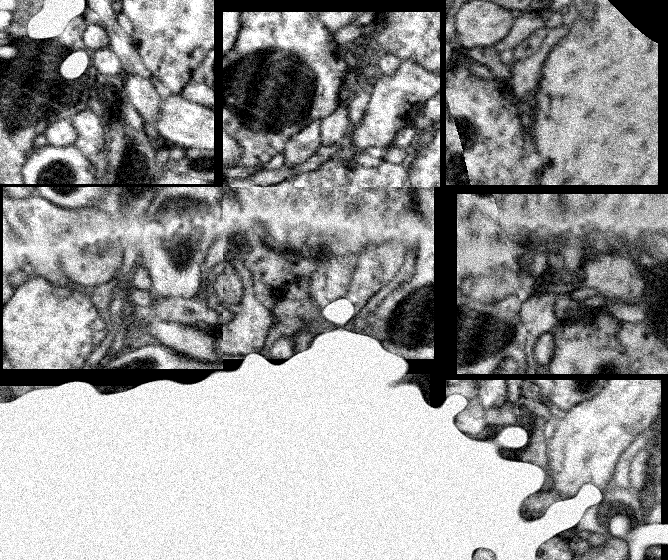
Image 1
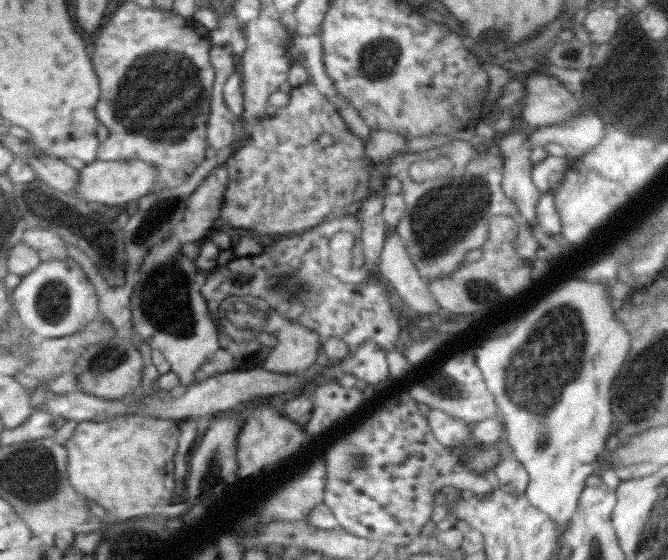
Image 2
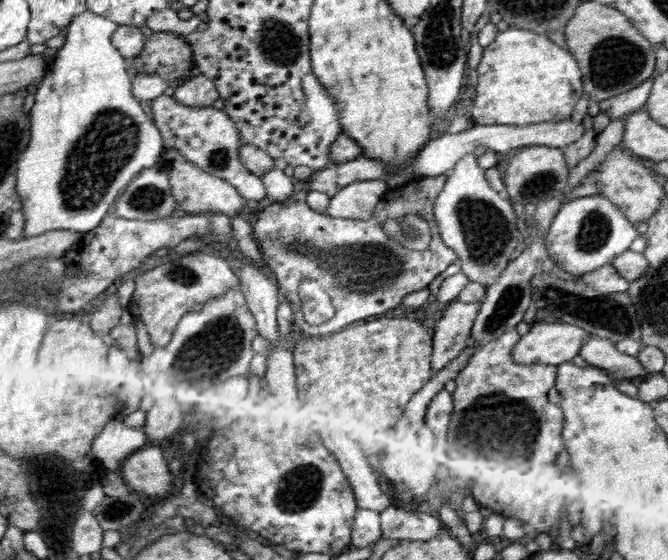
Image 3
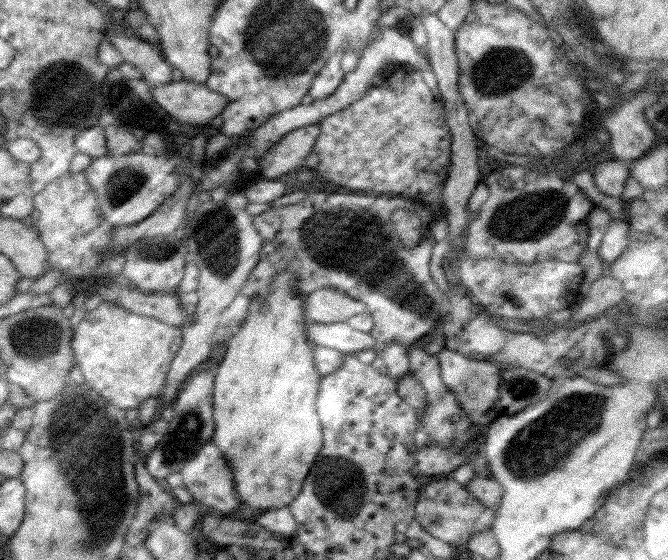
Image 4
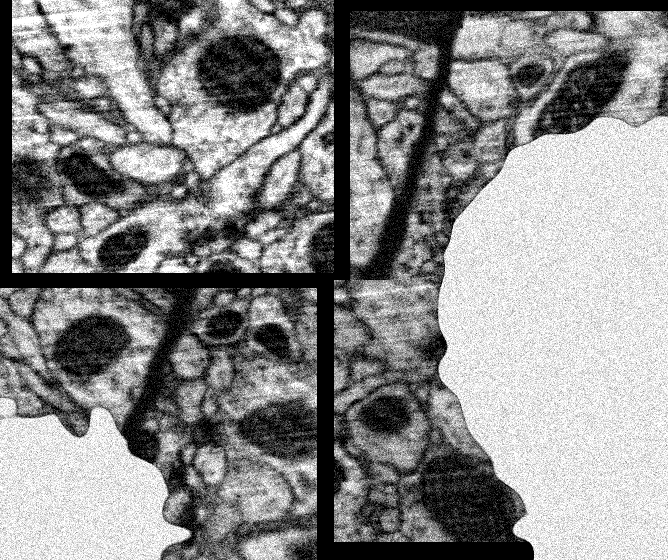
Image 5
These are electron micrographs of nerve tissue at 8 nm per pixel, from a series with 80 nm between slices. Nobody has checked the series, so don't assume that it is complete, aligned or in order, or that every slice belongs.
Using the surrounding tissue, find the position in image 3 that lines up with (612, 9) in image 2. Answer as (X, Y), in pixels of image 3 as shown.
(74, 556)

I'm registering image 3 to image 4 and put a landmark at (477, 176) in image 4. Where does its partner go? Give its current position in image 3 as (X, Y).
(263, 380)

